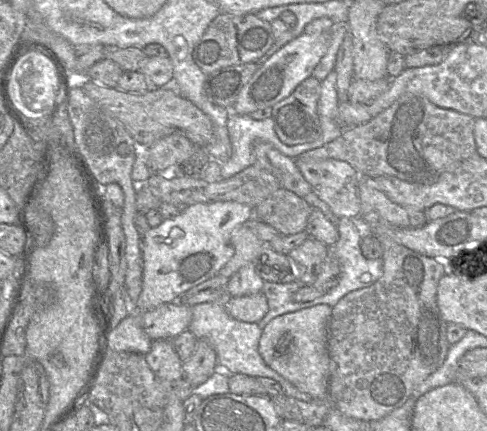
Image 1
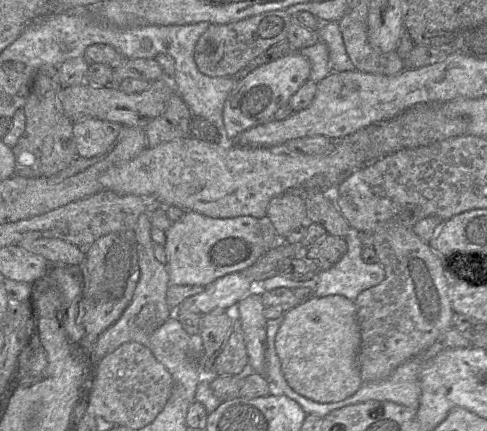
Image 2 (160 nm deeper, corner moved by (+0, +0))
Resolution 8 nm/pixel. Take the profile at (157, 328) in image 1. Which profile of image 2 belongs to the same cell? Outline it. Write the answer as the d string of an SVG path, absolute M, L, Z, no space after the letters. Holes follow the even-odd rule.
M241 272L224 275L205 286L199 294L182 301L173 309L172 317L177 317L177 313L204 315L215 309L227 309L250 293L250 285L251 281Z

